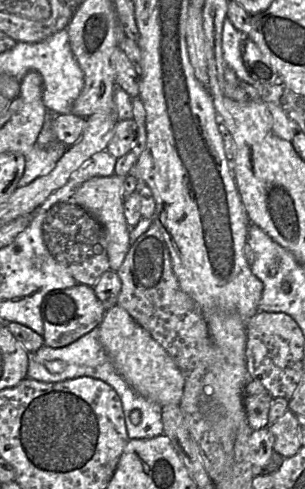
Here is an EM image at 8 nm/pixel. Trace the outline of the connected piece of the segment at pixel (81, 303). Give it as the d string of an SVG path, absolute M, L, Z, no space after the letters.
M76 284L73 287L53 290L42 300L40 305L43 320L44 345L53 348L67 346L94 328L98 328L106 309L96 297L93 286Z

